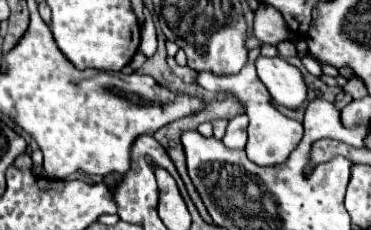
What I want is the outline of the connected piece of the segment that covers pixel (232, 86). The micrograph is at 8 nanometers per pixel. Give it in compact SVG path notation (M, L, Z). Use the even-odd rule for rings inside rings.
M259 47L251 49L249 51L247 65L237 75L217 77L213 73L199 73L199 85L205 87L207 91L231 93L243 105L243 111L249 117L249 127L247 127L249 139L247 139L247 147L245 147L249 161L253 161L257 165L279 165L279 163L285 163L287 161L289 153L301 141L301 137L303 137L303 125L299 121L289 119L283 113L279 113L277 107L271 103L273 99L269 97L269 91L265 89L265 85L261 85L261 79L255 73L254 64L259 55Z

